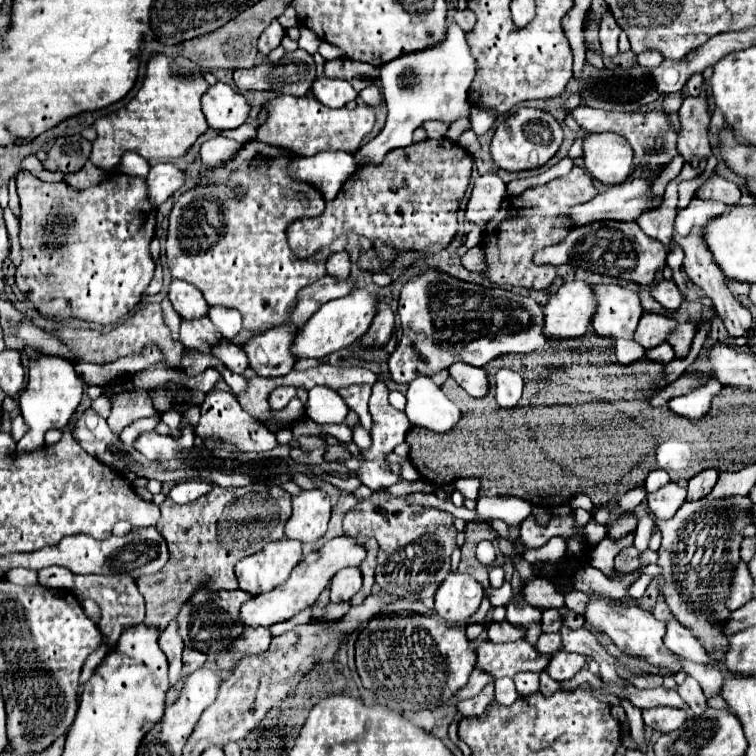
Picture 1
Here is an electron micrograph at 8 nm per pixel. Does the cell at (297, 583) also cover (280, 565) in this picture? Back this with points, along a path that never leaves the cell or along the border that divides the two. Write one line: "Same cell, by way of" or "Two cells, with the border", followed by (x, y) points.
Two cells, with the border (252, 596), (268, 593), (281, 585), (281, 583), (284, 583), (291, 576), (295, 565), (302, 561), (304, 553)

